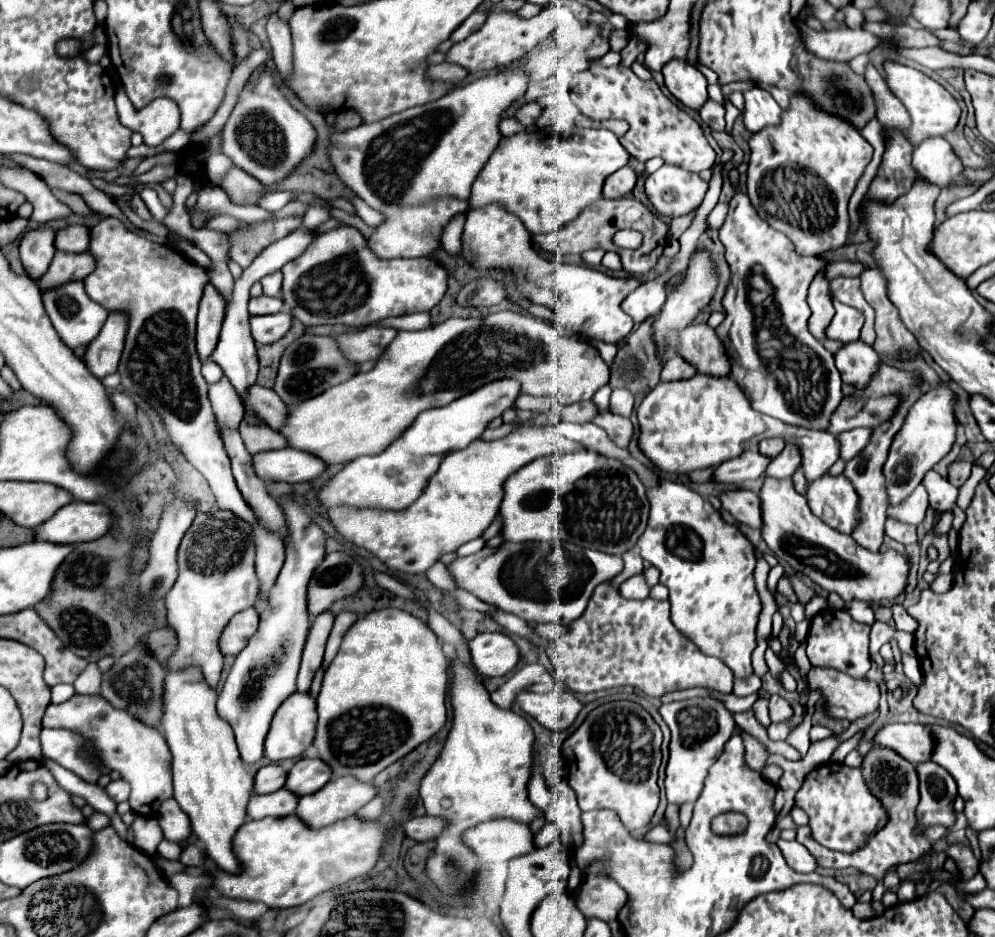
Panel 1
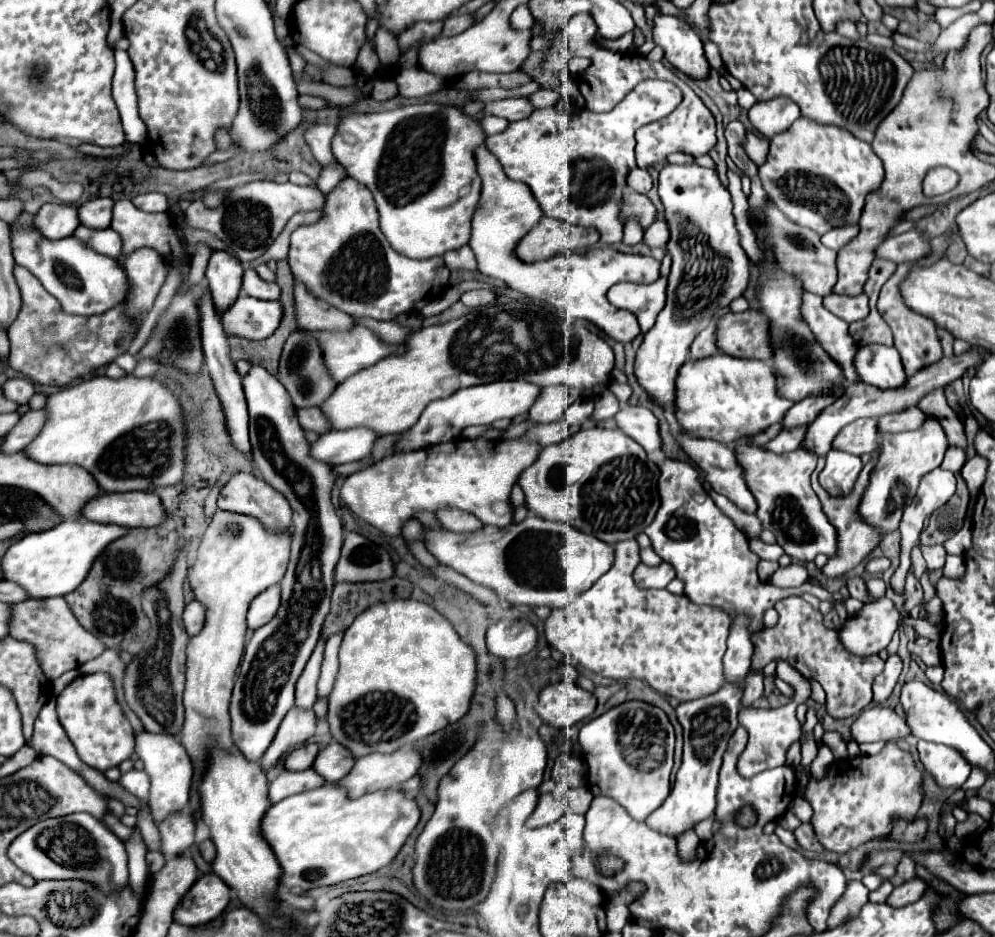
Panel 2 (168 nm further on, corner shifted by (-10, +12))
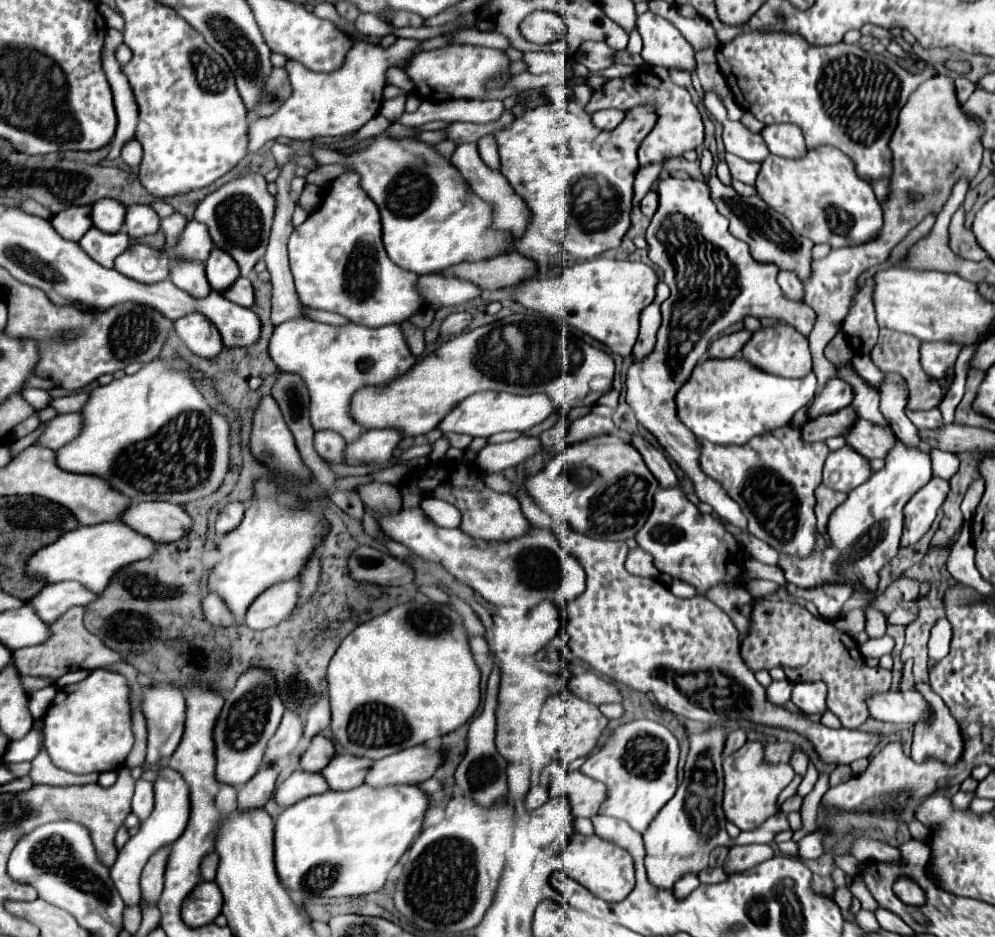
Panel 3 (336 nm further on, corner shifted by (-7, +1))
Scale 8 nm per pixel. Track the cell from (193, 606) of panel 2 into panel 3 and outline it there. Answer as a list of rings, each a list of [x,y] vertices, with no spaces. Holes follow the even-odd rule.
[[[208,593],[204,597],[204,615],[208,621],[212,621],[212,625],[218,625],[218,627],[228,627],[228,625],[234,625],[236,619],[234,615],[230,615],[230,609],[226,607],[226,603],[222,603],[214,593]]]

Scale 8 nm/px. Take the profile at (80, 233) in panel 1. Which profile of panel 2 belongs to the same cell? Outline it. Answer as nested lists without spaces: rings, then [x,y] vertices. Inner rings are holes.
[[[97,198],[97,200],[91,200],[83,206],[79,206],[79,220],[87,228],[103,230],[103,228],[109,228],[111,210],[113,210],[111,198]]]

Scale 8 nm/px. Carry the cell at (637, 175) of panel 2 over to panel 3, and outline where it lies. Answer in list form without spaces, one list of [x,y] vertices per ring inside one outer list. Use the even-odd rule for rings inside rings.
[[[648,191],[646,197],[640,201],[640,209],[642,209],[642,215],[652,219],[652,215],[656,213],[658,209],[658,193],[656,191]]]

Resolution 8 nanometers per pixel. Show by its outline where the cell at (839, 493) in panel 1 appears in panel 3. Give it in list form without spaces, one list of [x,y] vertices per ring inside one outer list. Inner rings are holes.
[[[850,445],[832,451],[824,465],[824,485],[834,491],[850,493],[854,487],[870,479],[870,475],[870,461],[862,455],[856,455],[856,451]]]

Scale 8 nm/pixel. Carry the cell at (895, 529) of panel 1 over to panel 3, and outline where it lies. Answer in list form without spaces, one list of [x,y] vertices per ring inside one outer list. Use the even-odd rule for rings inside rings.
[[[932,477],[926,487],[912,495],[912,499],[904,507],[904,533],[900,539],[900,547],[908,547],[928,533],[946,495],[948,481],[940,477]]]

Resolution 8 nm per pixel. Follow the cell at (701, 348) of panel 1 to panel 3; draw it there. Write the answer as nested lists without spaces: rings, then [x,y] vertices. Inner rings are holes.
[[[776,325],[776,327],[764,327],[760,331],[756,331],[752,335],[752,339],[746,343],[744,347],[744,359],[748,359],[750,363],[754,363],[756,367],[760,367],[766,373],[772,375],[780,375],[780,377],[806,377],[808,373],[812,373],[812,355],[806,343],[806,335],[802,335],[800,331],[796,331],[790,325]]]

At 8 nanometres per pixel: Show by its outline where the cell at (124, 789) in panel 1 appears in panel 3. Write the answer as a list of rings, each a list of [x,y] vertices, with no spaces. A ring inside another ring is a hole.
[[[138,779],[136,793],[132,799],[132,813],[138,815],[140,821],[146,821],[148,815],[152,813],[152,807],[154,807],[154,785],[144,779]]]

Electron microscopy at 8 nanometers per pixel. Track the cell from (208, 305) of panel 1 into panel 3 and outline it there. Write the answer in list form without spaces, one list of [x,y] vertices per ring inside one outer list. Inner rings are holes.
[[[214,247],[214,251],[210,251],[210,257],[206,259],[206,275],[208,275],[208,283],[214,291],[222,293],[226,291],[226,287],[230,287],[240,271],[238,265],[234,263],[234,259],[230,259],[230,255],[226,255],[226,251]]]

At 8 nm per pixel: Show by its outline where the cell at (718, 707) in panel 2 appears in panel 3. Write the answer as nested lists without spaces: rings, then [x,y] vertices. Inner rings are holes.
[[[722,727],[700,735],[690,735],[690,755],[684,767],[684,781],[644,833],[646,871],[650,883],[658,889],[672,889],[674,883],[684,875],[706,869],[708,857],[716,847],[734,845],[734,839],[730,839],[726,833],[726,815],[722,809],[724,739],[726,735]]]

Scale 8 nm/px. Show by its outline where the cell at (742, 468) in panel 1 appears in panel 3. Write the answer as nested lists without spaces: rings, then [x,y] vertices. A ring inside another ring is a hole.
[[[844,407],[842,411],[836,411],[830,415],[820,415],[816,419],[810,419],[802,427],[802,439],[814,443],[814,441],[826,441],[830,437],[846,435],[856,419],[858,419],[858,413],[852,407]]]

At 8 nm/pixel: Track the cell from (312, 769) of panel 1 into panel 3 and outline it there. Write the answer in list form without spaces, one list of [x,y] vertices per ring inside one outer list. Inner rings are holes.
[[[350,753],[336,755],[322,771],[324,779],[328,781],[330,789],[334,791],[348,791],[364,783],[366,771],[374,765],[372,759],[358,759]]]

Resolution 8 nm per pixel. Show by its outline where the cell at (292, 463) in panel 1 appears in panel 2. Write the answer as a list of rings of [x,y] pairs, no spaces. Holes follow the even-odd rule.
[[[351,428],[341,432],[327,432],[309,446],[309,456],[325,464],[347,464],[365,458],[375,442],[375,432],[367,428]]]

